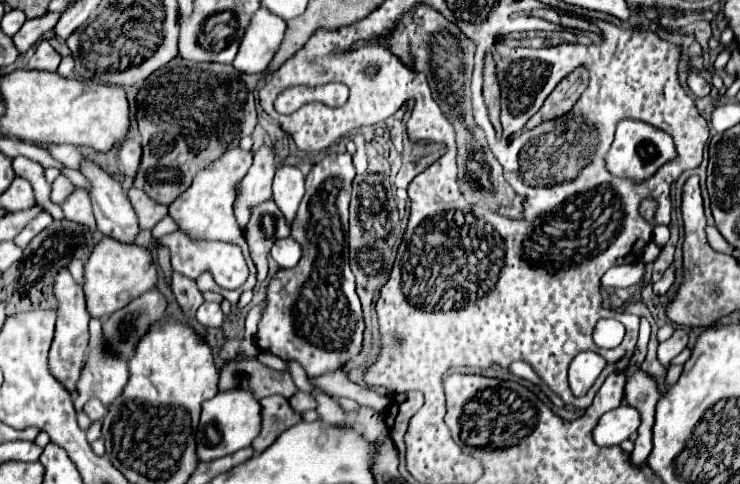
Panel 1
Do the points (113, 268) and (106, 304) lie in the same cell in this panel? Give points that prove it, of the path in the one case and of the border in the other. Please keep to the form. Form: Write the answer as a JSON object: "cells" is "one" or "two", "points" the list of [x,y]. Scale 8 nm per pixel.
{"cells":"one","points":[[112,285]]}

